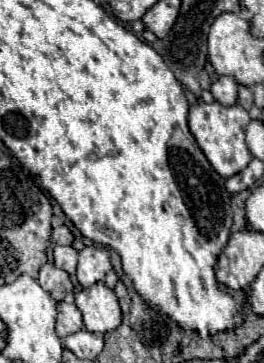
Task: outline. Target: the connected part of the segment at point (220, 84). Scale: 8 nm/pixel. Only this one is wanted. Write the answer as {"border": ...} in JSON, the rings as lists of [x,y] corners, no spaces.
{"border":[[[221,75],[221,77],[217,77],[217,81],[213,81],[211,93],[213,93],[215,101],[219,101],[223,105],[233,105],[237,101],[237,81],[229,75]]]}

